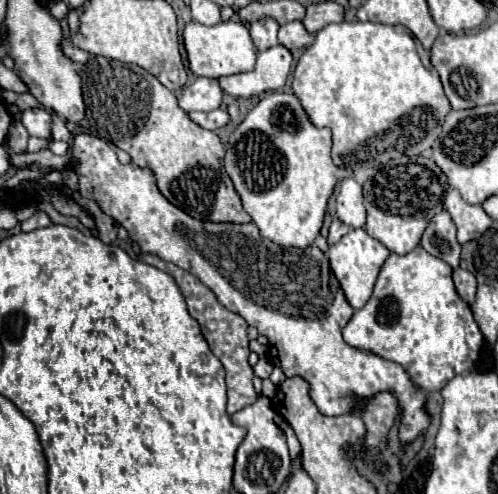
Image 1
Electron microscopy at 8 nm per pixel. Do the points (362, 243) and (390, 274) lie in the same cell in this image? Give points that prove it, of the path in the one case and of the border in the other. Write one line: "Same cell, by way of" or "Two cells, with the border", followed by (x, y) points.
Two cells, with the border (355, 311), (363, 308), (372, 297), (378, 274), (391, 253)

